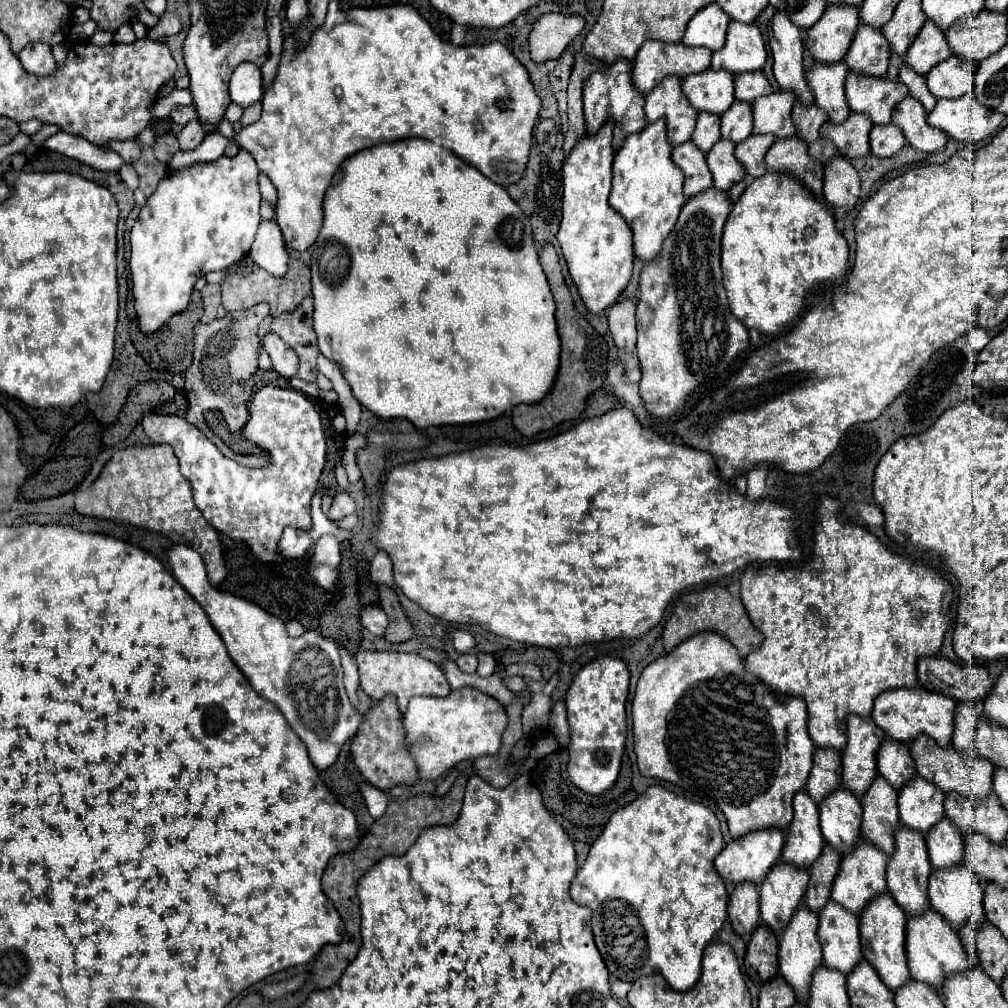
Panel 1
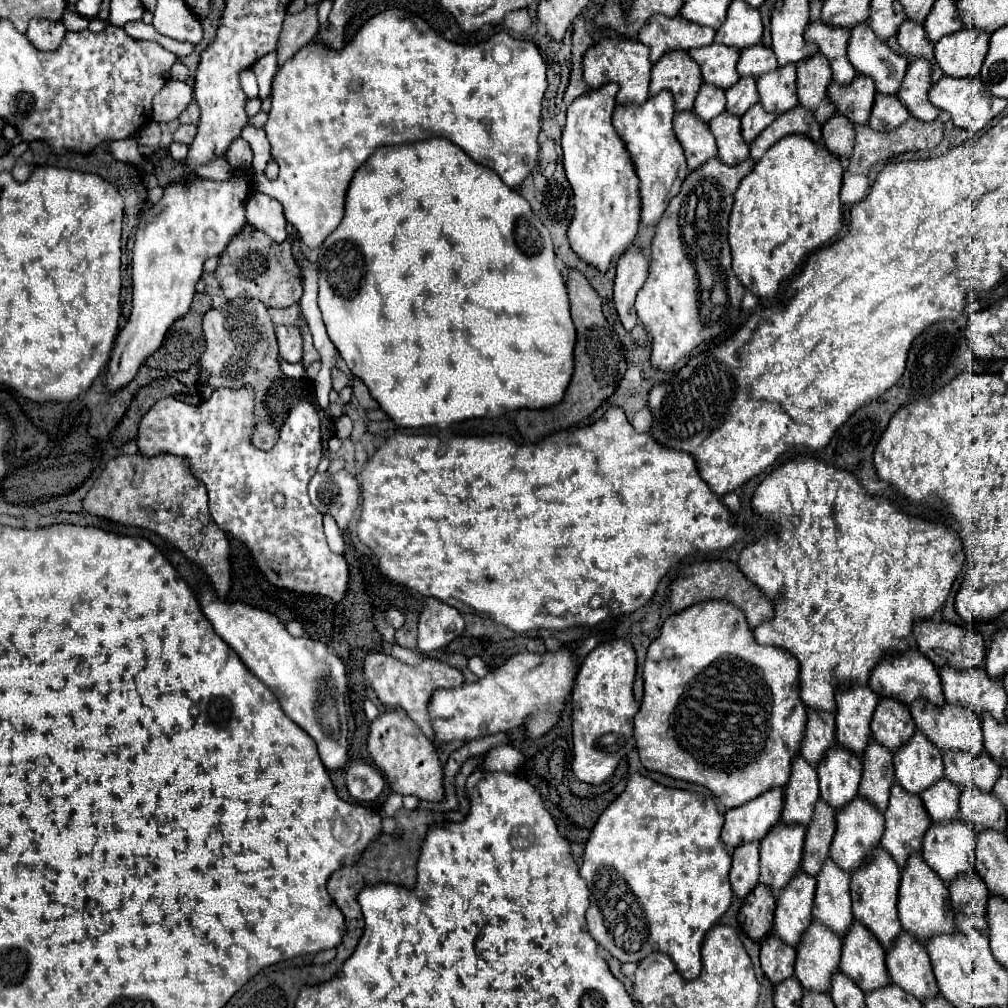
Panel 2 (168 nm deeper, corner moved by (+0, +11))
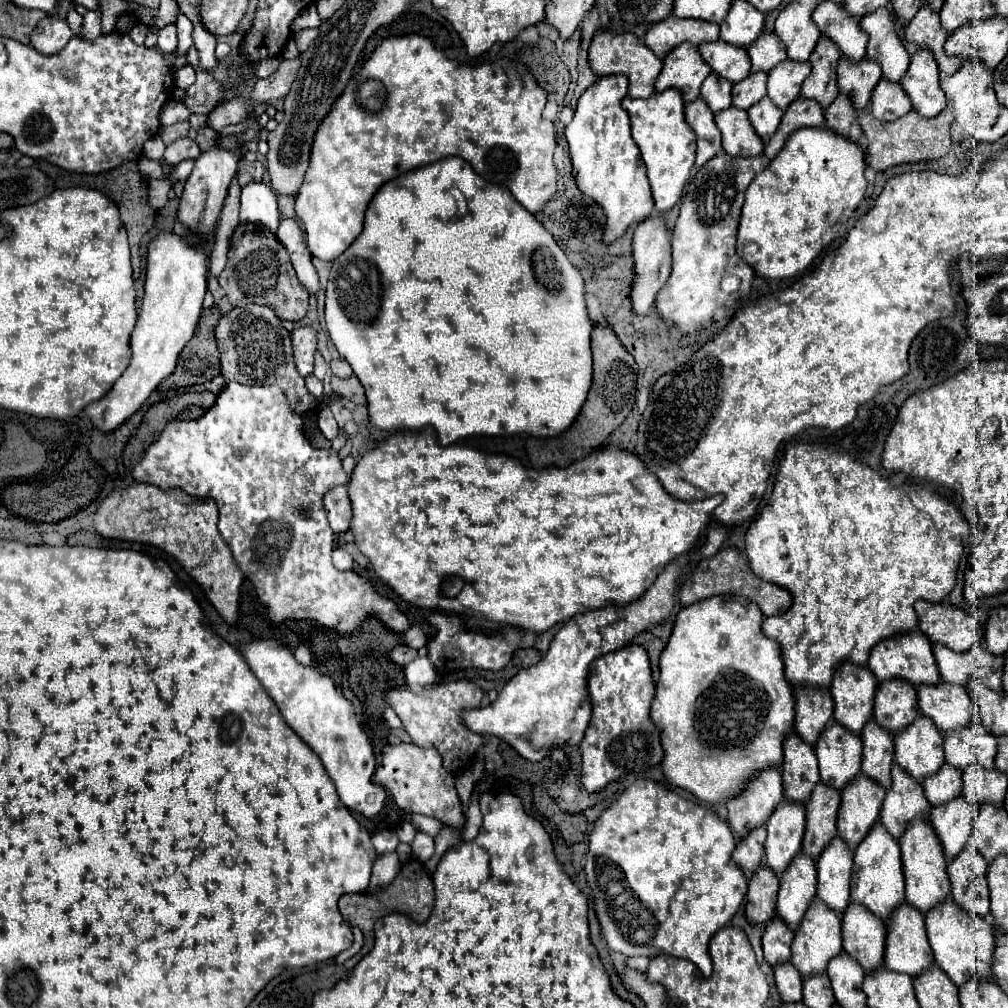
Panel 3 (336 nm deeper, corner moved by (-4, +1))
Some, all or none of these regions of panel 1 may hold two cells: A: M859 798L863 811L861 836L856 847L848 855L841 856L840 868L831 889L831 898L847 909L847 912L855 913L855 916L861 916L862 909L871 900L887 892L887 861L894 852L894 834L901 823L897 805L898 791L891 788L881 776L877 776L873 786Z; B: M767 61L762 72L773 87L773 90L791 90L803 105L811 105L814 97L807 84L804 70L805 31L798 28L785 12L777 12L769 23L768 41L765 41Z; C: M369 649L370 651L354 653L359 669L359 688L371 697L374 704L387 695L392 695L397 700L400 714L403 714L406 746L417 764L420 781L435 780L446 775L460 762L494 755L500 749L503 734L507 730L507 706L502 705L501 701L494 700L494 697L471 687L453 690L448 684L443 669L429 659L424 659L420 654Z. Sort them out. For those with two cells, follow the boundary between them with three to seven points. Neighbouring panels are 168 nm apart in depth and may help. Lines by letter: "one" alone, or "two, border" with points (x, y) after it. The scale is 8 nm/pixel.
A: two, border (861, 836), (875, 846), (888, 855)
B: two, border (768, 41), (768, 47), (773, 59), (772, 74), (781, 88)
C: two, border (452, 689), (446, 696), (414, 696), (407, 703), (404, 714)

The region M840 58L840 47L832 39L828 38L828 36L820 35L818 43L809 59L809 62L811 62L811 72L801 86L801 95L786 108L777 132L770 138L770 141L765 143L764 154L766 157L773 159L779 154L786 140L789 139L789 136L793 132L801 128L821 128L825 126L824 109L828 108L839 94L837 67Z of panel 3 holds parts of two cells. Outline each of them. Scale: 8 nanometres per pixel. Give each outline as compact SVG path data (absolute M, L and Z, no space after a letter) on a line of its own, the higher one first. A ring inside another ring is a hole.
M820 35L809 62L811 72L801 86L804 98L815 100L822 109L828 108L839 94L837 67L840 47L826 35Z
M800 95L784 111L777 132L765 143L764 154L773 159L793 132L801 128L825 126L824 109L815 100Z

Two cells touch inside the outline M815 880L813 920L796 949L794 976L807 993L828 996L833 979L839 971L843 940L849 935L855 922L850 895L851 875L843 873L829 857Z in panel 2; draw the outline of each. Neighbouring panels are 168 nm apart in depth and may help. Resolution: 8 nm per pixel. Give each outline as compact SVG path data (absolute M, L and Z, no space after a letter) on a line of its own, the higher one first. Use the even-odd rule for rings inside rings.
M829 857L815 880L813 919L844 940L855 922L850 895L851 875L843 873Z
M812 920L796 949L794 976L807 993L828 996L839 971L843 940Z

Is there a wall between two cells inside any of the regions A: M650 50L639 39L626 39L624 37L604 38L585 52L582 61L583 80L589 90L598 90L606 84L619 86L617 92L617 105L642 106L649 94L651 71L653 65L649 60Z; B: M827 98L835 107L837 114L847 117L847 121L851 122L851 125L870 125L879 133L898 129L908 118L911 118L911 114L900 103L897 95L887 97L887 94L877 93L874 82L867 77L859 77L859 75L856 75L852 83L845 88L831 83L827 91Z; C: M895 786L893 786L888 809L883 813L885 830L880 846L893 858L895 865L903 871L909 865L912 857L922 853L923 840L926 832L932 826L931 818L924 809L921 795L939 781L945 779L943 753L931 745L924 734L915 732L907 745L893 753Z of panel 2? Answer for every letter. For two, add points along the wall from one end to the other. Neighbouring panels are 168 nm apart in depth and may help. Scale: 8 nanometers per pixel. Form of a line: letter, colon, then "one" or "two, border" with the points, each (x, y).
A: one
B: two, border (877, 93), (871, 106), (869, 124)
C: two, border (895, 783), (905, 792), (913, 796), (919, 796)

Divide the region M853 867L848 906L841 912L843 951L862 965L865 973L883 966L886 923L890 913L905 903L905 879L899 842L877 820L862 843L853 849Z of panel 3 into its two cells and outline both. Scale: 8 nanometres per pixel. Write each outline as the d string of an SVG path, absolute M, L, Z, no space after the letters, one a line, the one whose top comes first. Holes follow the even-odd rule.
M877 820L865 836L862 843L853 849L853 867L850 883L852 903L863 904L873 916L878 916L883 923L889 921L890 913L905 903L905 879L901 862L899 842L890 835L887 828Z
M849 902L841 915L843 951L862 965L865 973L883 966L886 924L863 904Z

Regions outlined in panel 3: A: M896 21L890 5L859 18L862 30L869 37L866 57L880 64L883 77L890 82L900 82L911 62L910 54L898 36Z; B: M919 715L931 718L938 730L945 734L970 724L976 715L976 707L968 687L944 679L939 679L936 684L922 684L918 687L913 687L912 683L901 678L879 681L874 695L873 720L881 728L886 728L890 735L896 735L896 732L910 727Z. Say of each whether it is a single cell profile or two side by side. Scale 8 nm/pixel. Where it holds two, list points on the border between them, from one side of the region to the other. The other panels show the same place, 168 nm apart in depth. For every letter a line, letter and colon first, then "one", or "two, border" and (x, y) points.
A: one
B: two, border (916, 687), (917, 706), (921, 714)

